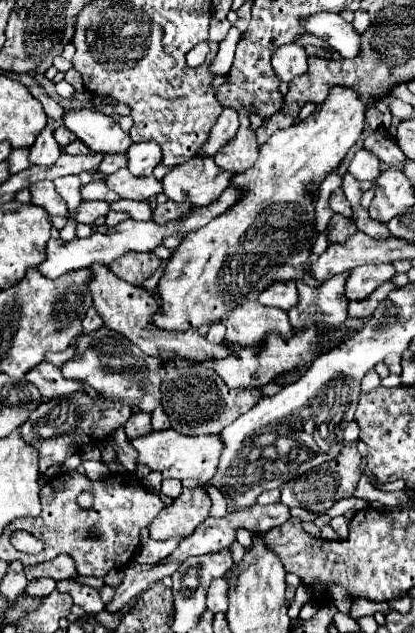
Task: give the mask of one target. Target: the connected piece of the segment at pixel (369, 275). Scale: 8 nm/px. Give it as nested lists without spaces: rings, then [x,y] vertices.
[[[364,264],[352,270],[346,282],[346,298],[348,300],[364,300],[376,290],[380,284],[388,282],[394,276],[392,264]]]

